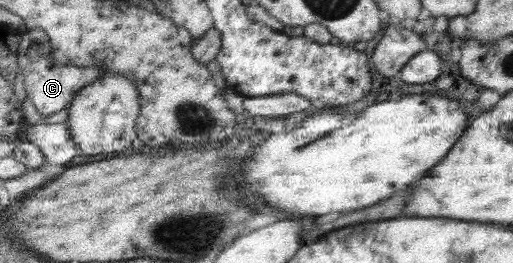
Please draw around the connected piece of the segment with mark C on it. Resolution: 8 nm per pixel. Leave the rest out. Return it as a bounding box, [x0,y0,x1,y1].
[18,28,105,118]

